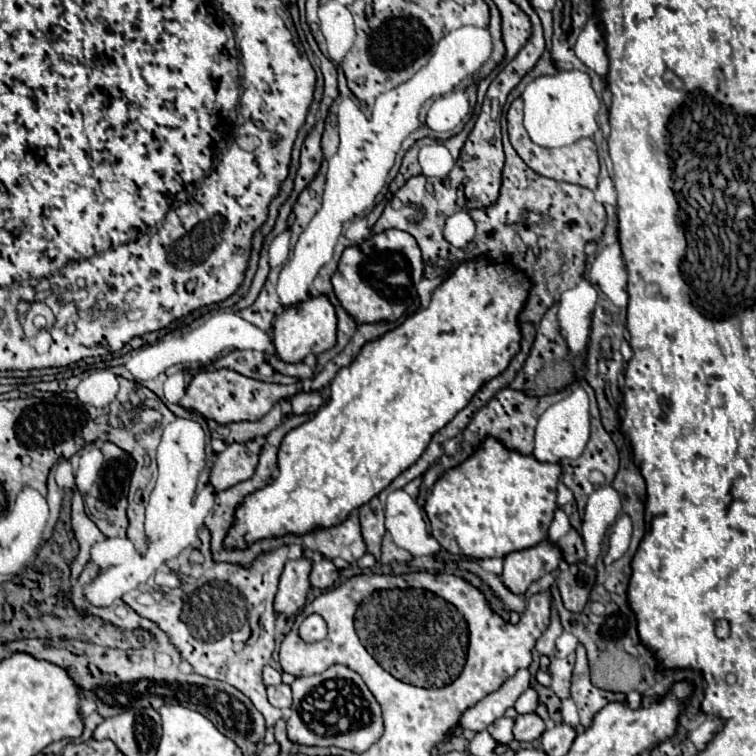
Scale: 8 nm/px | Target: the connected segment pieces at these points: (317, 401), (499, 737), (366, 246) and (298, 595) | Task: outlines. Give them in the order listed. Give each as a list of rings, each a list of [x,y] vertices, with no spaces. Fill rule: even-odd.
[[[310,391],[310,393],[296,393],[292,397],[292,413],[294,415],[302,415],[302,413],[312,413],[316,409],[320,409],[320,405],[324,403],[324,395],[322,391]]]
[[[500,717],[488,725],[488,733],[498,741],[498,743],[510,743],[512,737],[512,725],[514,721],[508,717]]]
[[[388,229],[370,235],[364,243],[346,247],[338,269],[332,275],[334,293],[342,307],[356,319],[356,323],[396,321],[418,299],[416,285],[422,279],[422,253],[410,233]]]
[[[300,557],[300,559],[290,559],[286,561],[284,573],[280,577],[280,589],[276,595],[276,613],[284,615],[294,615],[298,609],[304,607],[308,589],[310,589],[310,569],[312,569],[312,559],[310,557]]]

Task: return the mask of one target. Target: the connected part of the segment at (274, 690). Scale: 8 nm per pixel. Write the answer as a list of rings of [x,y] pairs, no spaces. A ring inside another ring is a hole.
[[[280,683],[276,687],[268,687],[268,701],[278,709],[290,709],[290,705],[292,705],[290,687],[284,683]]]

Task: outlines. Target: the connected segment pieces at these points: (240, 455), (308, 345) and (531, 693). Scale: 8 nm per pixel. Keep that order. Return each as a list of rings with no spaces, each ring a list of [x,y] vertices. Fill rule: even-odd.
[[[232,443],[218,453],[218,459],[210,471],[210,483],[216,491],[224,491],[240,481],[250,479],[256,471],[256,465],[258,455],[250,453],[242,443]]]
[[[308,297],[306,301],[284,307],[280,315],[274,319],[274,345],[276,353],[286,363],[298,363],[308,353],[320,355],[336,345],[336,311],[334,305],[328,301],[328,297]]]
[[[528,687],[514,703],[514,709],[518,713],[534,713],[536,711],[536,705],[538,705],[538,695],[532,687]]]

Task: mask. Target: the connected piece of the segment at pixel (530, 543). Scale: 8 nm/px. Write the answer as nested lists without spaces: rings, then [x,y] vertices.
[[[488,437],[468,461],[438,479],[436,495],[432,487],[424,505],[432,535],[446,551],[458,549],[472,559],[506,557],[512,551],[534,547],[546,537],[552,523],[560,473],[558,463],[540,463],[532,455],[508,451],[500,441]]]

